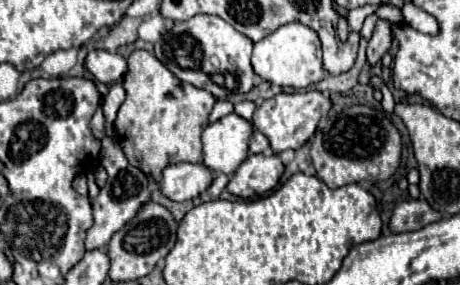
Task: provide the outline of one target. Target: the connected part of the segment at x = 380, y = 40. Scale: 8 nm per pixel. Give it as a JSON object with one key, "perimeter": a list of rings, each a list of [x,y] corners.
{"perimeter":[[[380,21],[376,25],[376,31],[372,35],[372,39],[368,41],[368,63],[370,65],[378,65],[382,61],[382,55],[388,51],[390,47],[390,41],[392,41],[392,33],[390,33],[390,23],[388,21]]]}

